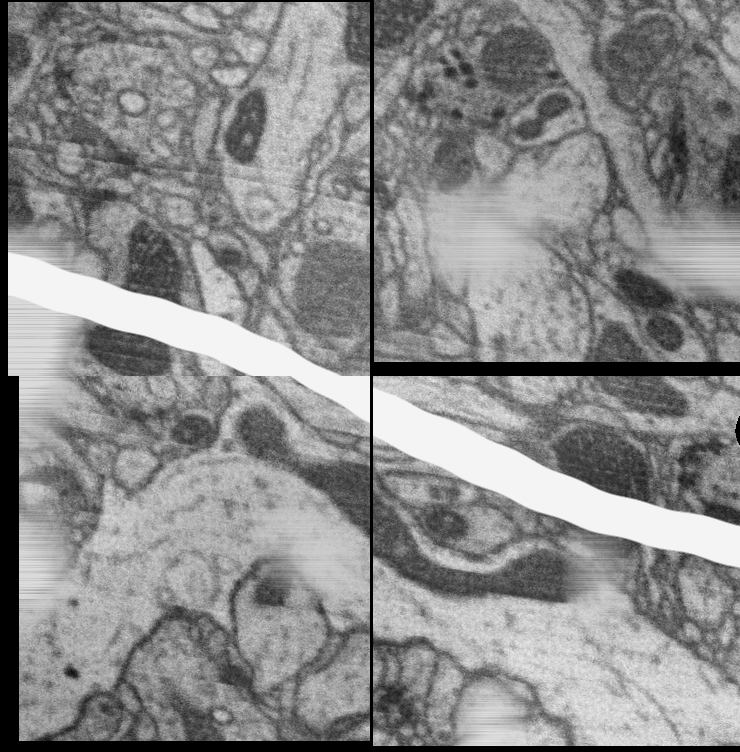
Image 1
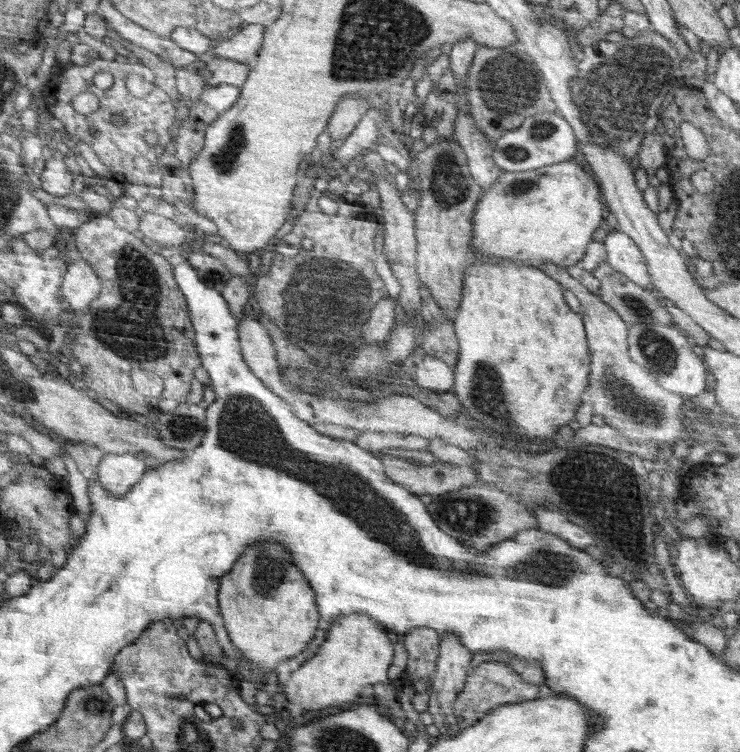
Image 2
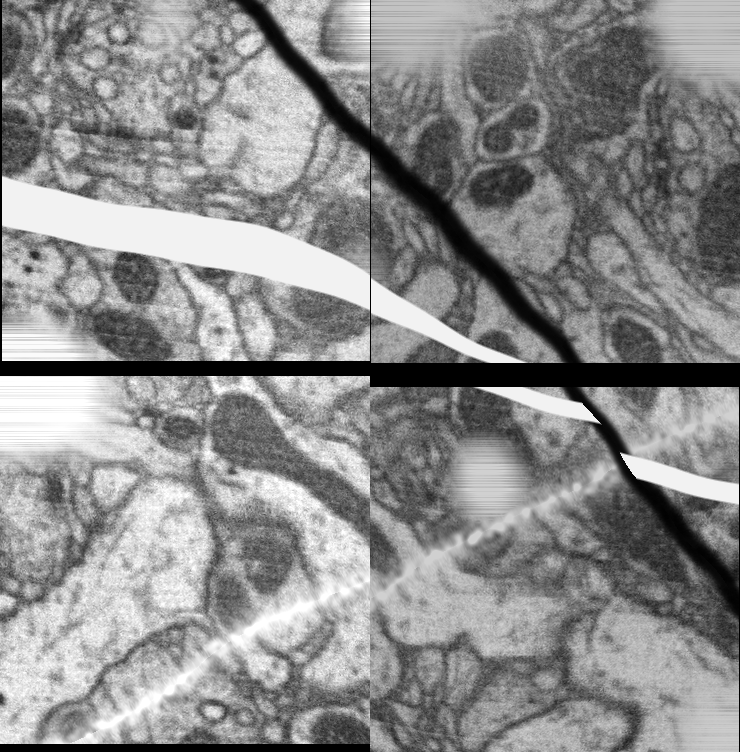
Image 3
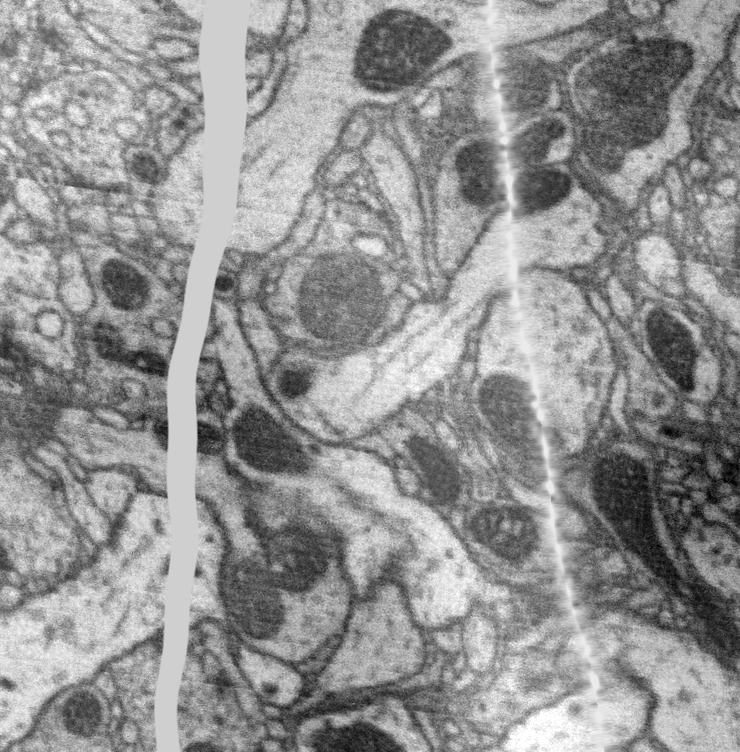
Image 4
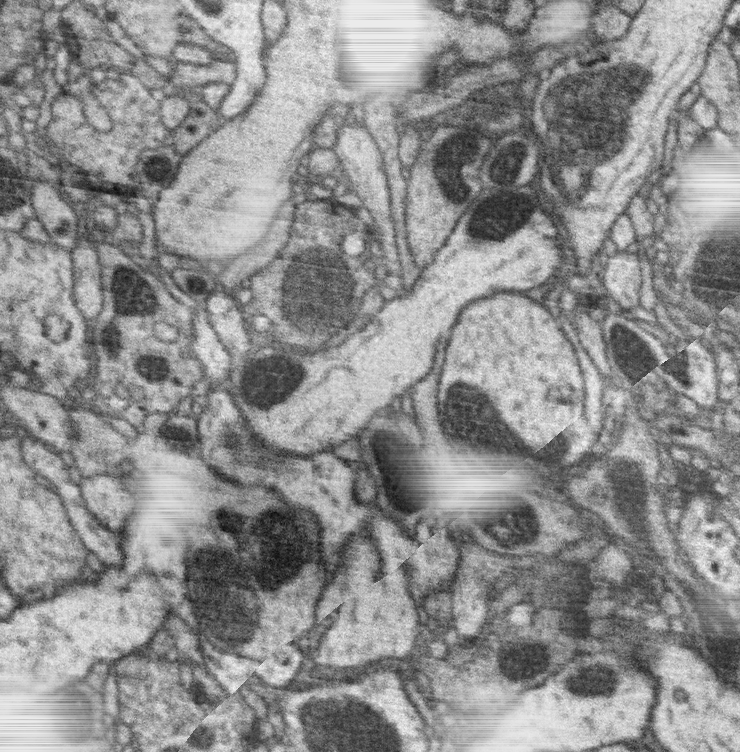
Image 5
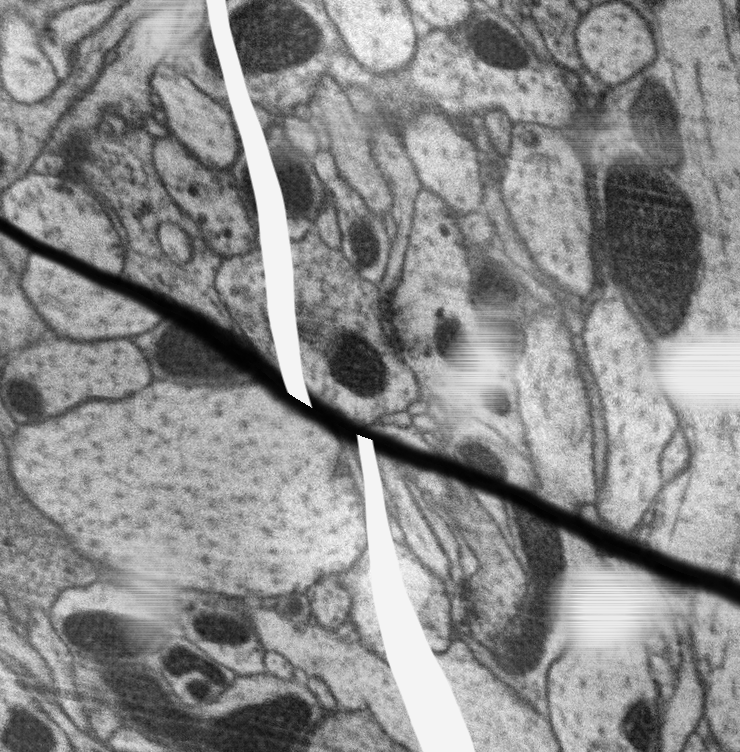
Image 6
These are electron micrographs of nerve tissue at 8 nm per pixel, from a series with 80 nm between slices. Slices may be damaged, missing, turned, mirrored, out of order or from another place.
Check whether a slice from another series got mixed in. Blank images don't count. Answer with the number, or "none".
6

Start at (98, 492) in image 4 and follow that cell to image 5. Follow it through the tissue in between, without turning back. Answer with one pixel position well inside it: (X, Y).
(110, 500)

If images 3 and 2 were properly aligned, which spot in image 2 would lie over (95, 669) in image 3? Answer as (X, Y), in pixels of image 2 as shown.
(109, 650)

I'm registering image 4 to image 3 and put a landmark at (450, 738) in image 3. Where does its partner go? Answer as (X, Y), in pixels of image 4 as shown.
(469, 721)

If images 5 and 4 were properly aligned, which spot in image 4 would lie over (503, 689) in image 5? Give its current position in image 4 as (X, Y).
(514, 709)

